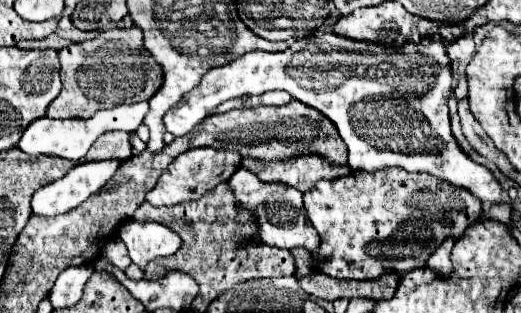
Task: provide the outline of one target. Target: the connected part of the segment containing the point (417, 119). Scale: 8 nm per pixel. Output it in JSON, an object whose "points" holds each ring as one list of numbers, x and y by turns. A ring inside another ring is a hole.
{"points":[[387,49,377,65,369,65,365,61,369,55,371,53,363,53,363,63,351,65,325,63,293,67,289,63,281,63,281,53,251,51,225,67,207,71,201,83,183,95,183,99,175,103,171,111,167,111,167,117,163,119,165,127,175,137,181,137,211,115,211,111,223,101,239,95,263,95,265,91,281,89,293,99,319,109,335,123,349,149,351,171,383,171,383,167,403,167,411,173,437,175,439,179,449,181,453,187,471,191,471,195,479,197,483,203,501,203,503,187,495,179,493,171,467,157,451,133,449,107,445,101,445,97,453,93,455,75,451,63,439,65,431,55,401,53,393,49,389,61]]}

